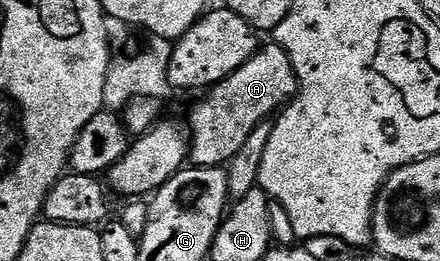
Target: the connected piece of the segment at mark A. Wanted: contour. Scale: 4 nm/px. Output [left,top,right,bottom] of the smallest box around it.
[188,41,298,167]

